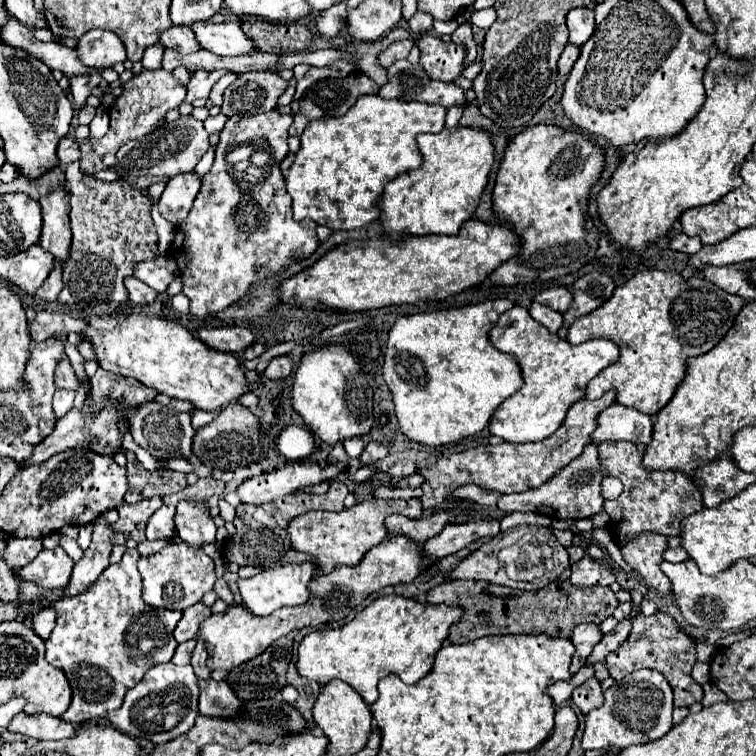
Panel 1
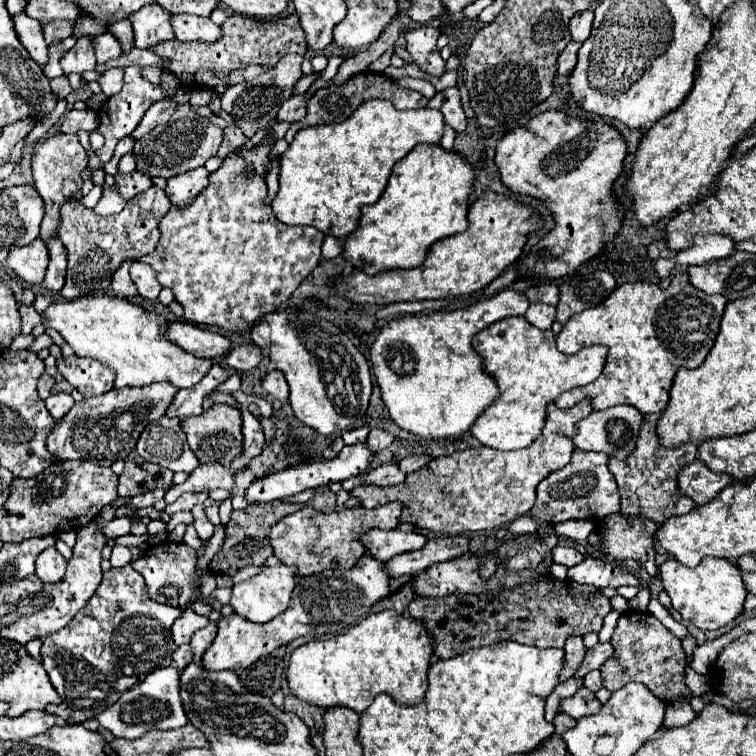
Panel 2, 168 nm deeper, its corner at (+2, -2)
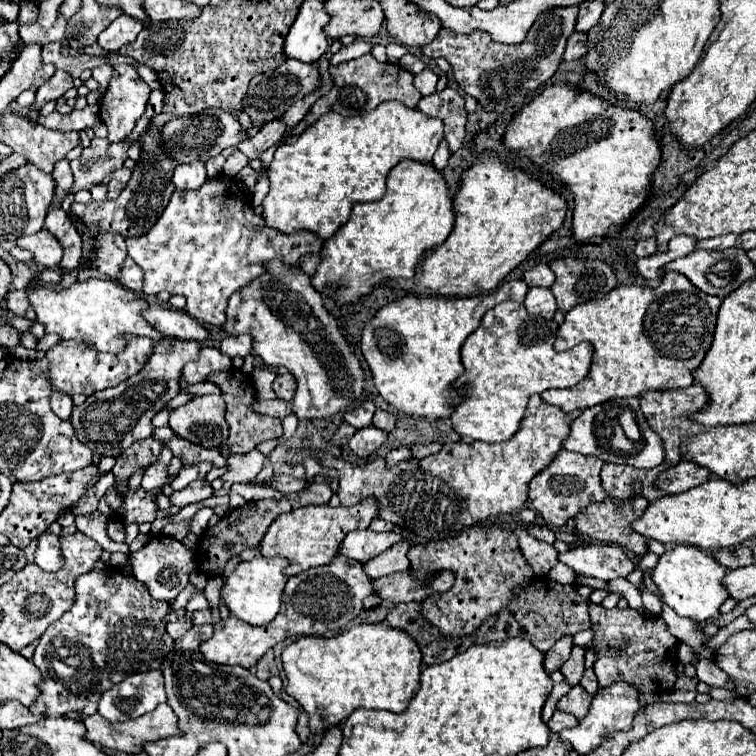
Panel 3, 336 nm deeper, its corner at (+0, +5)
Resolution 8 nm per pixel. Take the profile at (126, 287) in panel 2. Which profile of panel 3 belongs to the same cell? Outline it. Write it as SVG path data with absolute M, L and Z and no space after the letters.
M99 231L99 235L95 235L95 241L99 245L99 251L97 251L97 269L107 279L111 279L111 281L119 279L123 261L127 259L125 239L121 235L117 235L117 233Z

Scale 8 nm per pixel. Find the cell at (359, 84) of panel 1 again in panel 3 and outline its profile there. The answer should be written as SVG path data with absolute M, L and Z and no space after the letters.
M371 53L363 55L357 61L349 61L349 63L337 65L337 67L329 67L329 71L335 79L335 87L313 105L313 109L299 121L297 127L293 127L289 131L291 137L301 135L321 115L329 113L329 111L335 111L339 115L365 115L369 111L373 111L373 107L377 107L381 101L387 101L387 99L401 101L407 107L417 107L417 101L421 99L421 93L415 91L415 85L413 85L415 75L411 71L403 69L401 65L393 65L393 63L377 63L377 59Z

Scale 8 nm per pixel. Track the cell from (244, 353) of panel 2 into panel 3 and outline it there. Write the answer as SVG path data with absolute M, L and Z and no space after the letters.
M229 335L221 341L219 351L231 359L247 357L253 353L253 339L251 335Z

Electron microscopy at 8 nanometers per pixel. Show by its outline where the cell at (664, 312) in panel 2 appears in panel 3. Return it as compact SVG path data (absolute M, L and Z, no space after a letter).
M669 271L663 275L663 283L657 289L651 287L637 287L637 285L621 285L609 291L601 301L591 301L579 307L573 307L565 315L565 323L557 329L555 349L571 349L581 341L589 341L595 347L593 367L587 379L579 381L575 387L569 389L547 389L541 393L543 401L561 407L563 411L573 409L587 409L595 407L597 403L617 399L617 397L639 397L645 391L667 391L667 389L681 389L693 383L691 371L695 371L705 353L711 347L713 331L717 323L721 299L699 291L685 275L677 271Z

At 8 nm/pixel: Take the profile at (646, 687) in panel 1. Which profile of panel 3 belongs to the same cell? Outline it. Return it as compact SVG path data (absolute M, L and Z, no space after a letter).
M619 681L619 683L613 683L611 687L605 687L601 693L597 693L591 701L591 709L587 713L587 717L583 717L579 721L577 727L571 727L571 729L565 729L561 733L561 737L565 741L569 741L573 745L573 749L579 753L579 755L589 755L591 751L595 751L607 737L615 735L617 731L629 731L631 725L633 725L633 719L637 715L639 709L643 709L641 701L639 701L639 689L627 681Z

